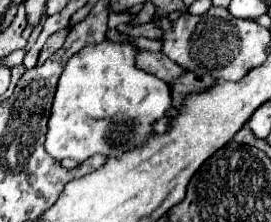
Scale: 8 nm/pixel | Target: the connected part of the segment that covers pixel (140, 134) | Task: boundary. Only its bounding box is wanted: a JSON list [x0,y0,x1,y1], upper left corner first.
[45,40,171,162]

